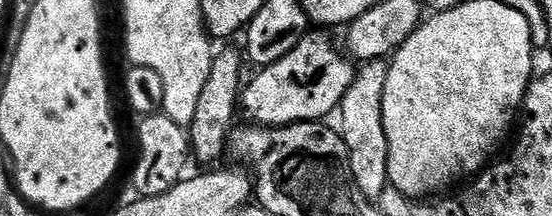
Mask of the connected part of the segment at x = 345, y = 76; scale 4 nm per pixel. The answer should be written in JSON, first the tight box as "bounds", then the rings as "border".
{"bounds":[241,34,356,129],"border":[[[306,34],[298,45],[275,64],[256,70],[256,75],[246,80],[241,91],[241,111],[252,119],[252,124],[267,129],[288,127],[290,123],[313,123],[326,120],[327,114],[338,112],[339,104],[353,85],[356,64],[342,50],[340,52],[323,35]]]}

